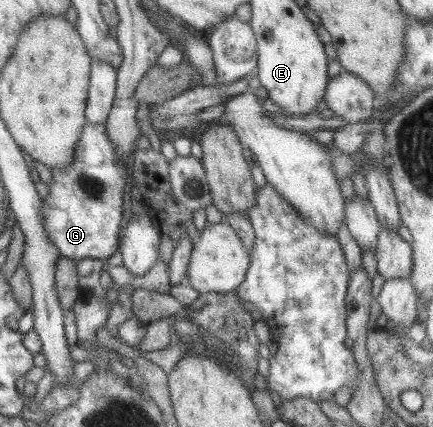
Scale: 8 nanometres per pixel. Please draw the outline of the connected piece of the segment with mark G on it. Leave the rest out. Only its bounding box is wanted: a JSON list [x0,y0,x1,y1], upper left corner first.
[41,121,129,261]

